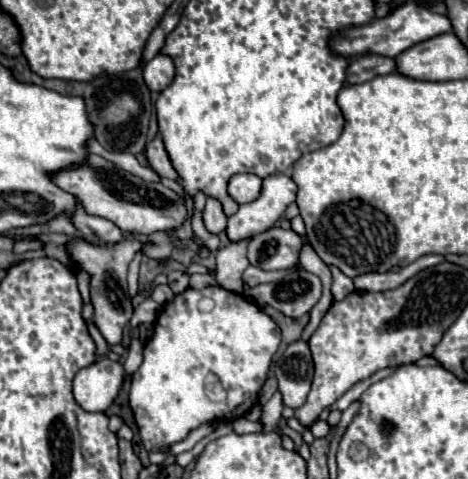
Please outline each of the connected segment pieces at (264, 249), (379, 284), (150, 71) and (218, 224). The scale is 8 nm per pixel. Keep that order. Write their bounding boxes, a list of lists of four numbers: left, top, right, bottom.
[[247,227,309,271],[353,255,445,291],[143,55,175,91],[203,195,227,233]]

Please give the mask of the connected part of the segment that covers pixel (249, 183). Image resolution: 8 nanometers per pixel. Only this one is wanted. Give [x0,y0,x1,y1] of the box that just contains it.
[227,173,261,203]

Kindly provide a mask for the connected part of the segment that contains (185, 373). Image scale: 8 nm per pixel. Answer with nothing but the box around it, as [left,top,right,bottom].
[129,287,281,451]

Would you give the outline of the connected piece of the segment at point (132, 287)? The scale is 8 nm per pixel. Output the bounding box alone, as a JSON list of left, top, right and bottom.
[127,251,143,298]

